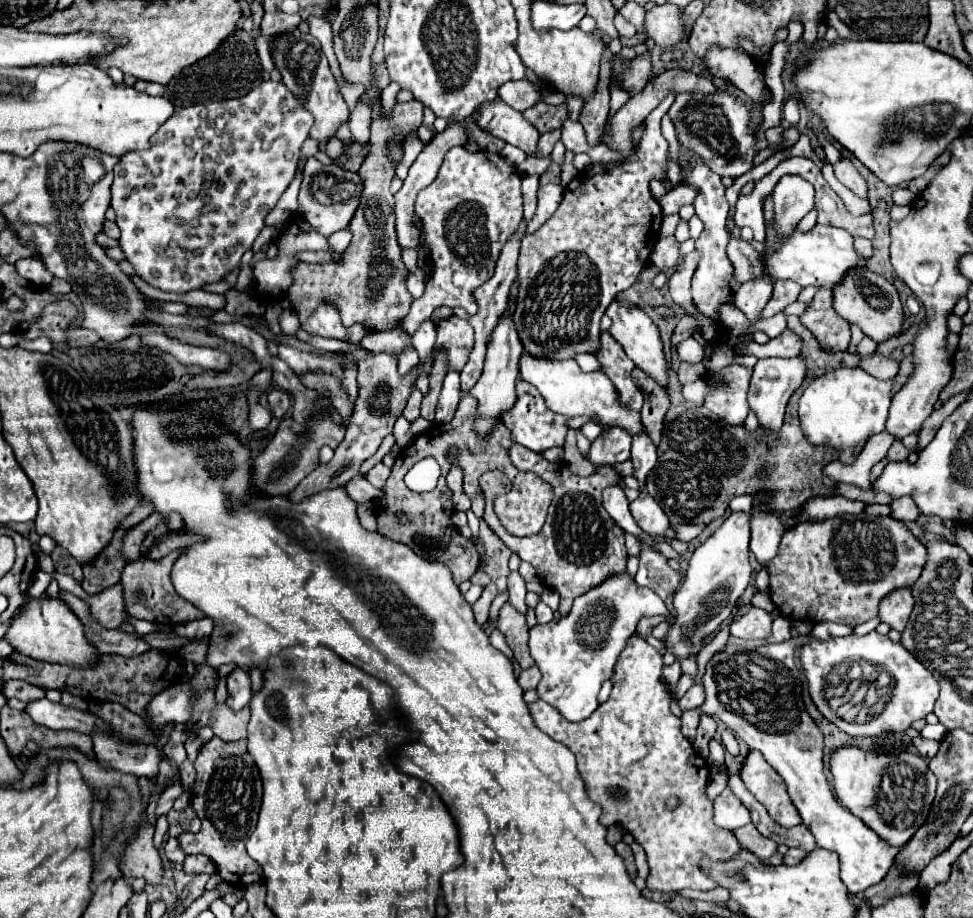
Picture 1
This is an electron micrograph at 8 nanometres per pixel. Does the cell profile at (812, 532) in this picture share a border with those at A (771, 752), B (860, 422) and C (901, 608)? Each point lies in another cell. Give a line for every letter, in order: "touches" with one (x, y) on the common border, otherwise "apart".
A: touches (835, 622)
B: apart
C: touches (889, 593)

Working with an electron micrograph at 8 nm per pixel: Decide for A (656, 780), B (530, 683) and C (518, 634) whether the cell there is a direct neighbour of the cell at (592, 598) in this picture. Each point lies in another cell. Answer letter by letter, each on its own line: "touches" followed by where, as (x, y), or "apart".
A: touches (562, 715)
B: touches (540, 673)
C: touches (529, 648)

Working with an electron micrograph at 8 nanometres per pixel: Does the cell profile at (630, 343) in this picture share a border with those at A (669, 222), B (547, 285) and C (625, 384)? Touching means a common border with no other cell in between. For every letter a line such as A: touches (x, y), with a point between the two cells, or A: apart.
A: apart
B: touches (610, 304)
C: touches (622, 347)

